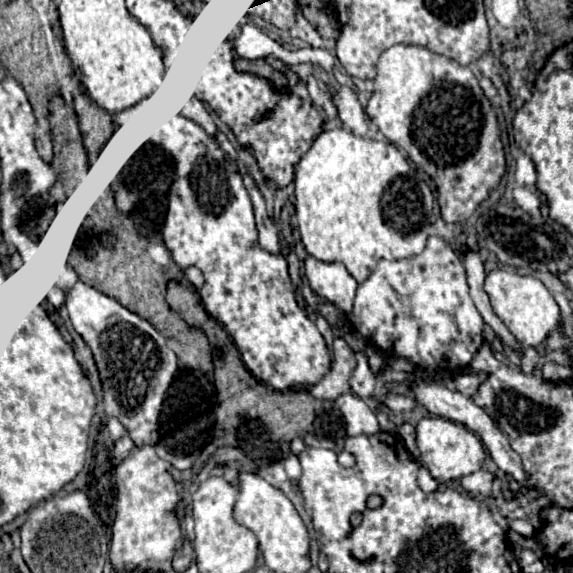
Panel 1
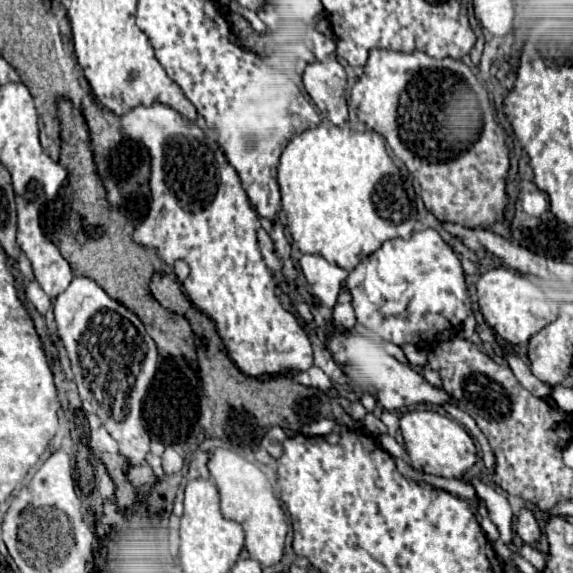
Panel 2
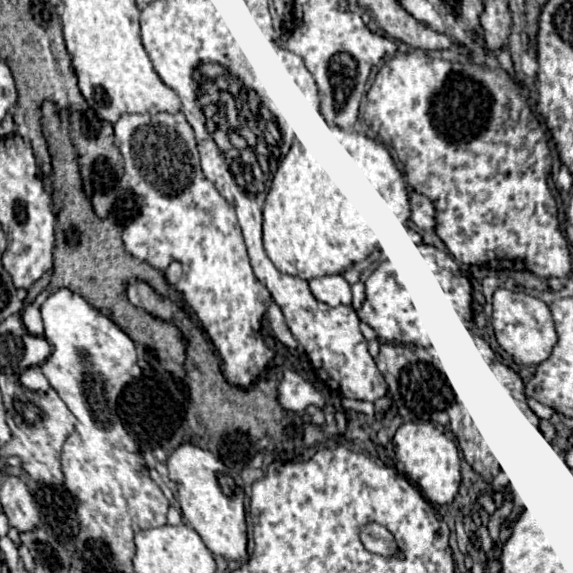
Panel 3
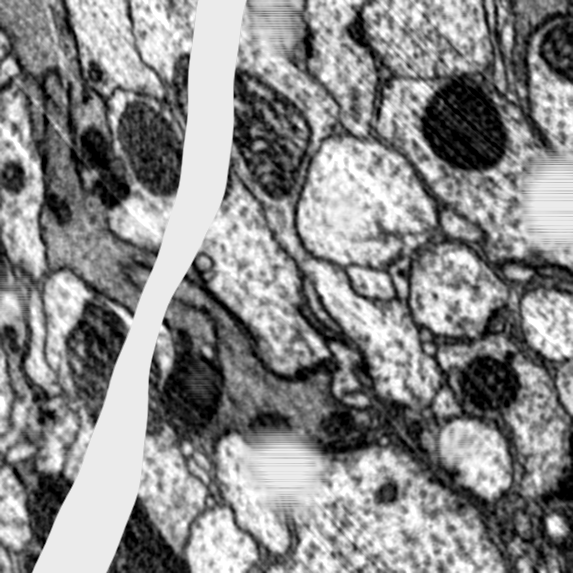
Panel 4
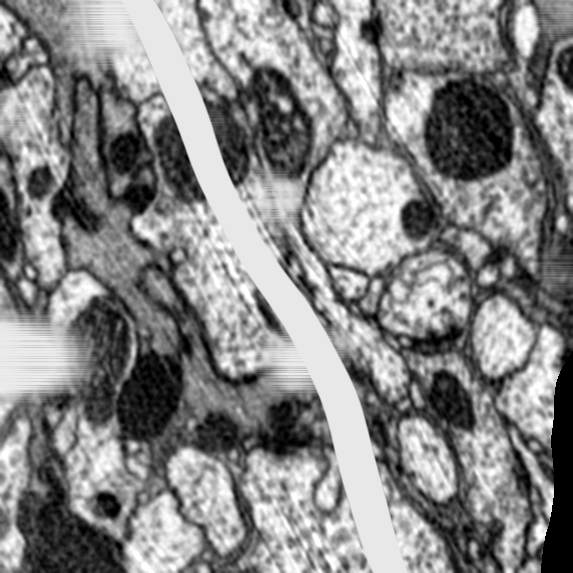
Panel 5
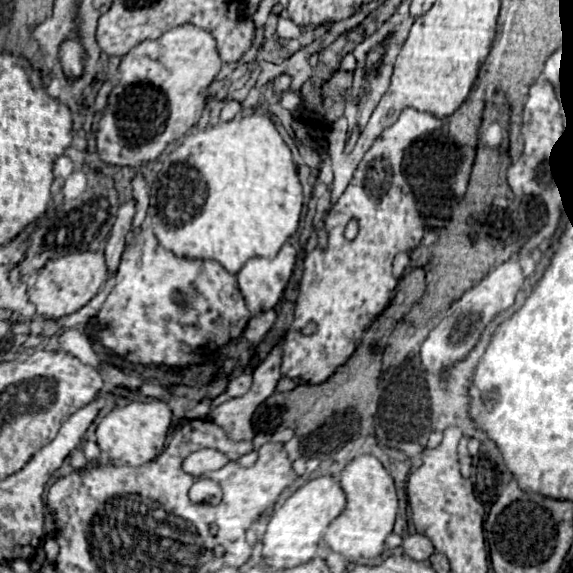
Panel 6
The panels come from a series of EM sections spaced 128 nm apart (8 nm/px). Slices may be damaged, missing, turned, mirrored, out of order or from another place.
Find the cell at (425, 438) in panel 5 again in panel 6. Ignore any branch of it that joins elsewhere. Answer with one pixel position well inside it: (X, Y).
(131, 436)

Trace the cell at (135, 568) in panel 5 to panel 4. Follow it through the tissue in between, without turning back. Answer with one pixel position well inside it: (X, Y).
(217, 551)

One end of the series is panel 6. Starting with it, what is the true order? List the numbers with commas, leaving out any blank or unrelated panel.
6, 1, 2, 5, 4, 3

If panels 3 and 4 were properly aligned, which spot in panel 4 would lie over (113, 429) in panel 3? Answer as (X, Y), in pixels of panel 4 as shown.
(156, 422)

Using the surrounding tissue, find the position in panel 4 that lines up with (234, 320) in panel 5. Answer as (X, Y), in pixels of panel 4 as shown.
(277, 316)

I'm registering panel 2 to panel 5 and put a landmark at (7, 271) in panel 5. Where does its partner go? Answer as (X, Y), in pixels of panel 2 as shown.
(16, 287)

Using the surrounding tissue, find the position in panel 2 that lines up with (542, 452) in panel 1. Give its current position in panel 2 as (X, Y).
(528, 443)

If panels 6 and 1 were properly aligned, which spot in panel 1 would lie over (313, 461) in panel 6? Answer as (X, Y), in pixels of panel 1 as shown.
(277, 472)

